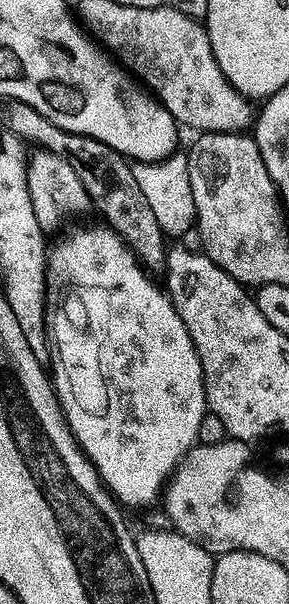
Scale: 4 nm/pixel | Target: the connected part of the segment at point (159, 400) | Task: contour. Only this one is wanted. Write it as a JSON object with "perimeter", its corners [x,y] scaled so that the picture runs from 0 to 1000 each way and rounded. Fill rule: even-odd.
{"perimeter":[[[377,376],[353,379],[284,379],[273,386],[246,389],[232,399],[215,399],[201,407],[176,411],[166,419],[166,445],[194,464],[215,465],[228,487],[201,505],[201,513],[176,517],[166,525],[166,558],[180,566],[180,629],[187,646],[201,651],[201,666],[242,702],[242,712],[270,738],[298,750],[298,758],[339,775],[367,808],[394,820],[412,838],[450,843],[505,843],[516,836],[550,834],[567,811],[602,781],[630,772],[633,763],[657,748],[689,735],[699,720],[699,702],[720,689],[713,667],[713,629],[692,601],[692,588],[664,568],[664,555],[651,555],[651,541],[637,541],[637,528],[588,500],[585,483],[557,470],[547,472],[529,457],[491,444],[478,424],[450,414],[412,386]]]}

